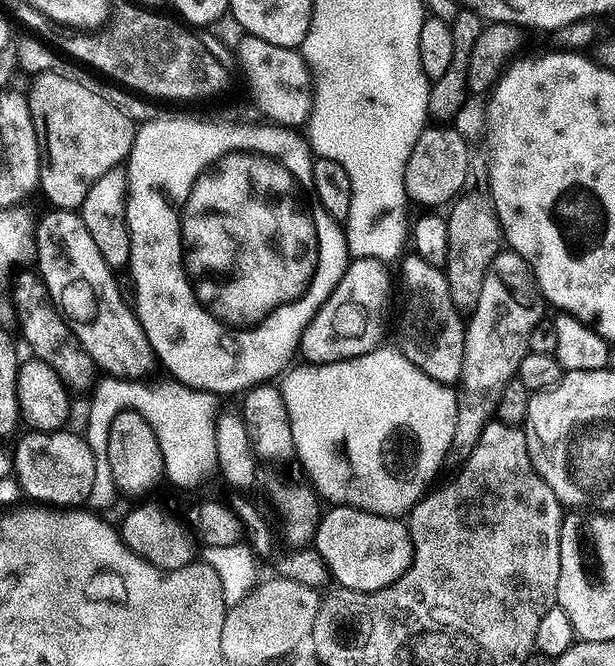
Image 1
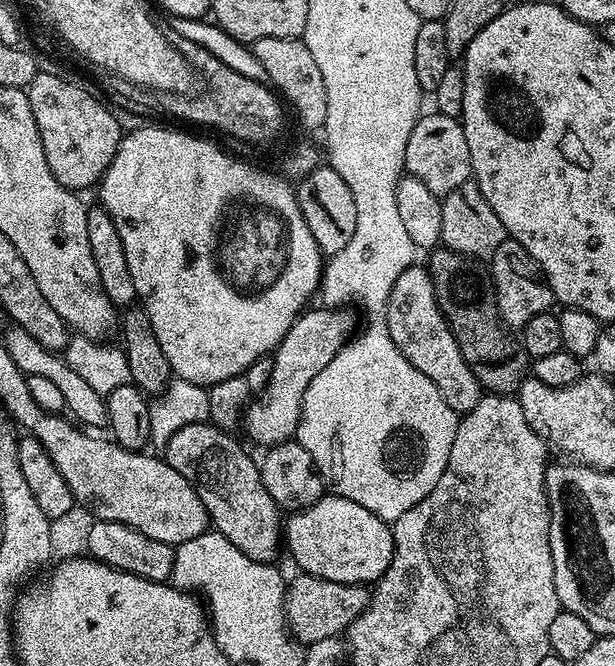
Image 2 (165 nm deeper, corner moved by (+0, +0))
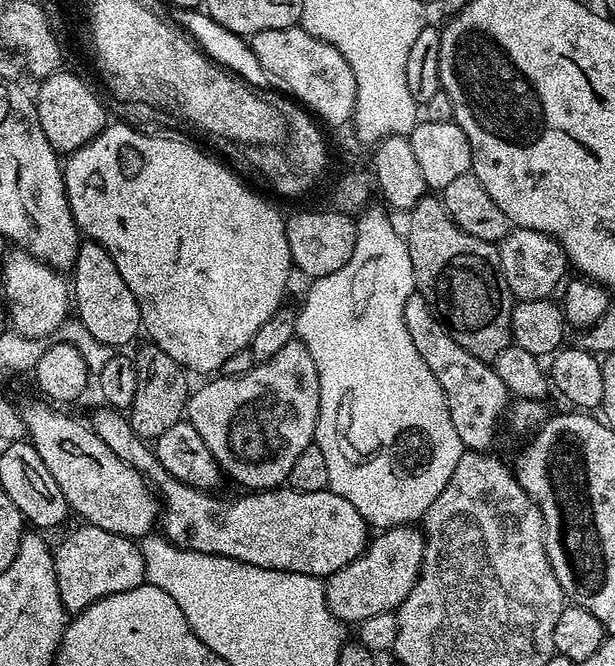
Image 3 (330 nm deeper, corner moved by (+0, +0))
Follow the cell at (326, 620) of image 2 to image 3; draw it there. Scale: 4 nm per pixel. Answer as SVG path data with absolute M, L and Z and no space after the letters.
M410 524L389 526L369 539L368 547L362 555L354 558L342 570L324 580L324 593L328 608L334 618L348 626L358 626L363 620L374 618L374 614L395 612L403 600L414 590L414 582L420 576L420 567L424 561L424 534L419 527Z

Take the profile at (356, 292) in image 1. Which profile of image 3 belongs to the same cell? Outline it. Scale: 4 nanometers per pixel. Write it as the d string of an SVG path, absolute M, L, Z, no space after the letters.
M299 339L291 340L274 358L264 364L257 364L245 376L217 375L209 384L196 388L188 398L186 419L202 434L202 442L210 446L210 454L218 462L221 473L237 480L244 490L267 490L281 487L287 481L298 454L306 446L314 443L318 406L320 405L320 387L318 370L310 350Z

